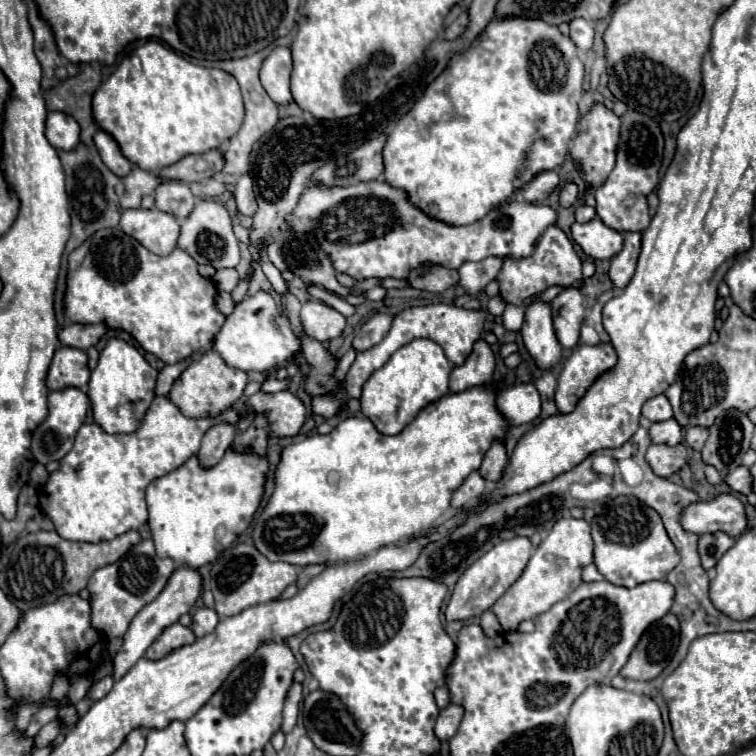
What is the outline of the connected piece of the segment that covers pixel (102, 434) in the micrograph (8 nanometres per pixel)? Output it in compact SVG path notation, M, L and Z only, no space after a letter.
M154 397L136 433L108 435L100 425L82 425L76 433L72 451L60 459L60 469L54 471L42 489L42 511L52 519L56 533L68 541L100 543L114 539L132 529L140 529L148 521L144 491L156 477L180 467L200 449L202 435L212 425L228 421L238 423L234 409L208 419L190 419L170 403L168 397Z

